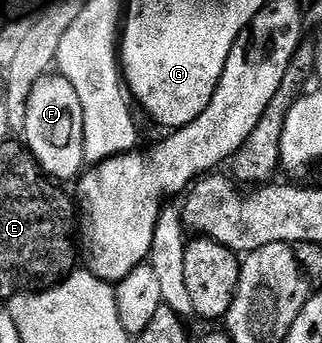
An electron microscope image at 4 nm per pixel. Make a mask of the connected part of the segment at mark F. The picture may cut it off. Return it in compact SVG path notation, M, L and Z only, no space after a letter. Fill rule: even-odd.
M48 72L37 80L27 101L22 141L48 178L60 184L78 179L85 169L85 124L77 88L69 84L64 74Z

